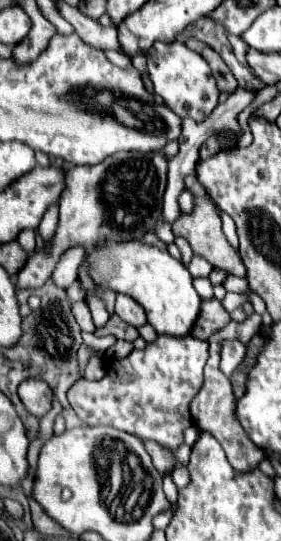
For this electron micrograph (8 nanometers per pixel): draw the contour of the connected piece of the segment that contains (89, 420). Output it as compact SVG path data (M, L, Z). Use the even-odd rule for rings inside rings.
M163 333L153 343L149 343L143 351L133 349L129 357L109 363L107 373L101 381L77 381L77 383L73 383L67 399L69 399L71 407L75 409L77 417L85 425L109 425L109 427L121 429L125 433L131 433L131 435L139 437L141 441L147 441L145 449L151 455L155 469L161 473L161 477L165 477L167 471L173 473L175 467L187 467L187 463L189 463L191 449L187 445L181 445L183 443L183 429L187 429L193 423L191 417L187 417L187 405L189 405L191 397L195 397L195 393L199 391L199 385L203 385L203 367L207 363L207 357L209 357L209 343L207 341L193 339L191 335L171 337L171 335ZM163 445L181 445L181 447L179 447L179 451L171 453Z

